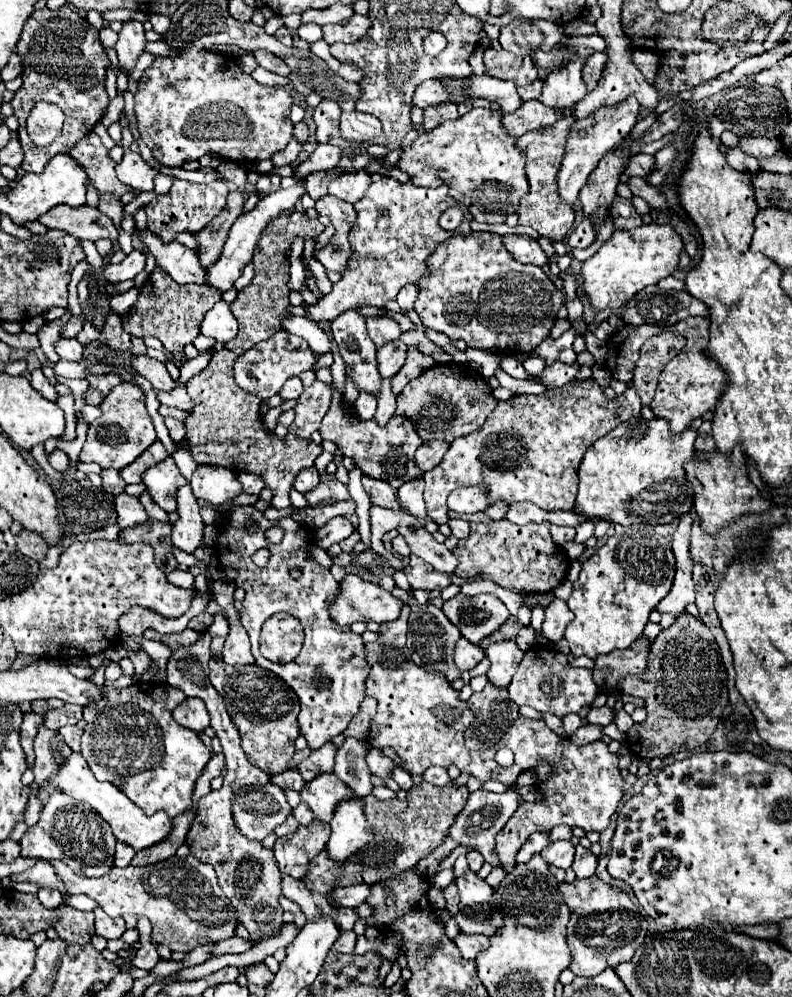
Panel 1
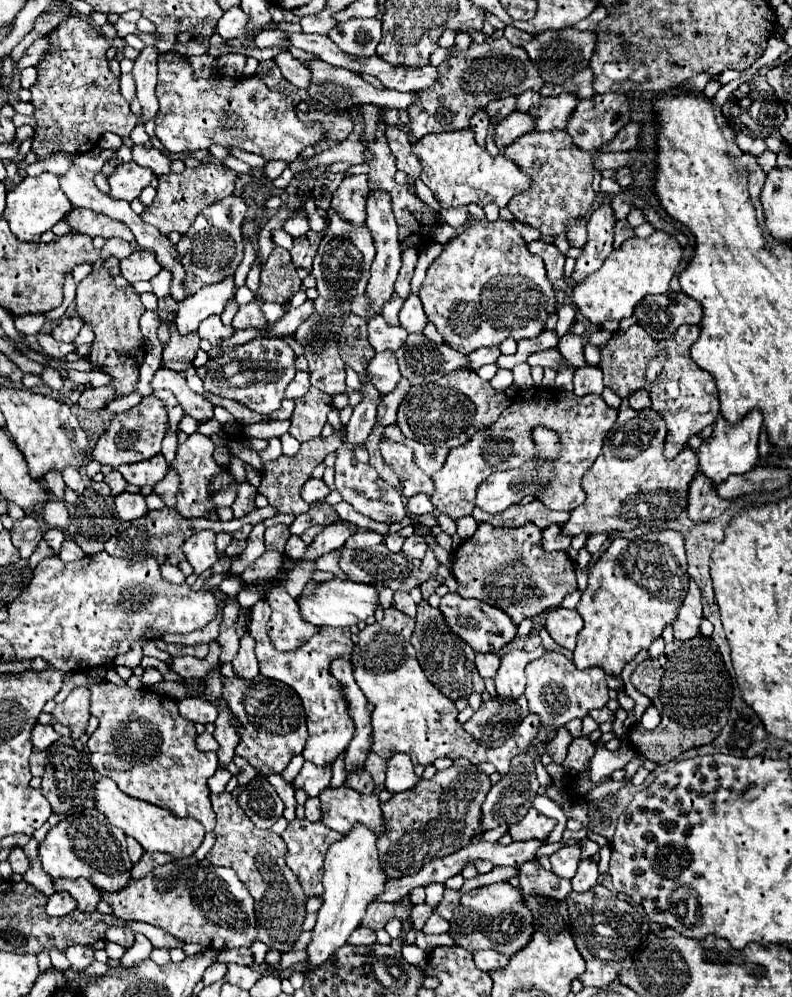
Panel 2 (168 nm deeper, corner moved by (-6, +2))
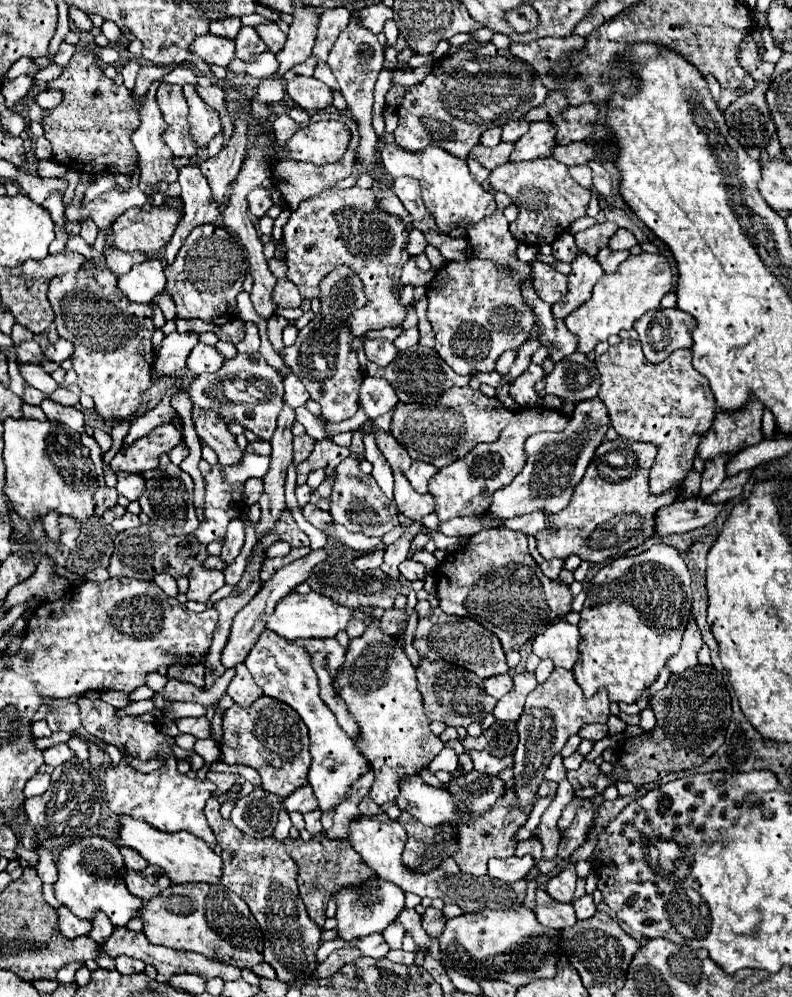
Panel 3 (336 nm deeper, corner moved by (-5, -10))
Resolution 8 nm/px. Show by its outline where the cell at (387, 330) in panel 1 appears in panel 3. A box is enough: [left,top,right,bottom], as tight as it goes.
[364,338,398,366]

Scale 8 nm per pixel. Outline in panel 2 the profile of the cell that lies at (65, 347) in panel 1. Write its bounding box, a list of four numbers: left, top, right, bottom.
[37,334,75,360]

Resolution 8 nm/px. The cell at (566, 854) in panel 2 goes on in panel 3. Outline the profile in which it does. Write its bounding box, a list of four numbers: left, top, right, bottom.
[546,864,578,902]

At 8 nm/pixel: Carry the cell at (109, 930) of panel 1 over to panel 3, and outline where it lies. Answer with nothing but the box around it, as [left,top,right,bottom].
[116,956,144,974]

